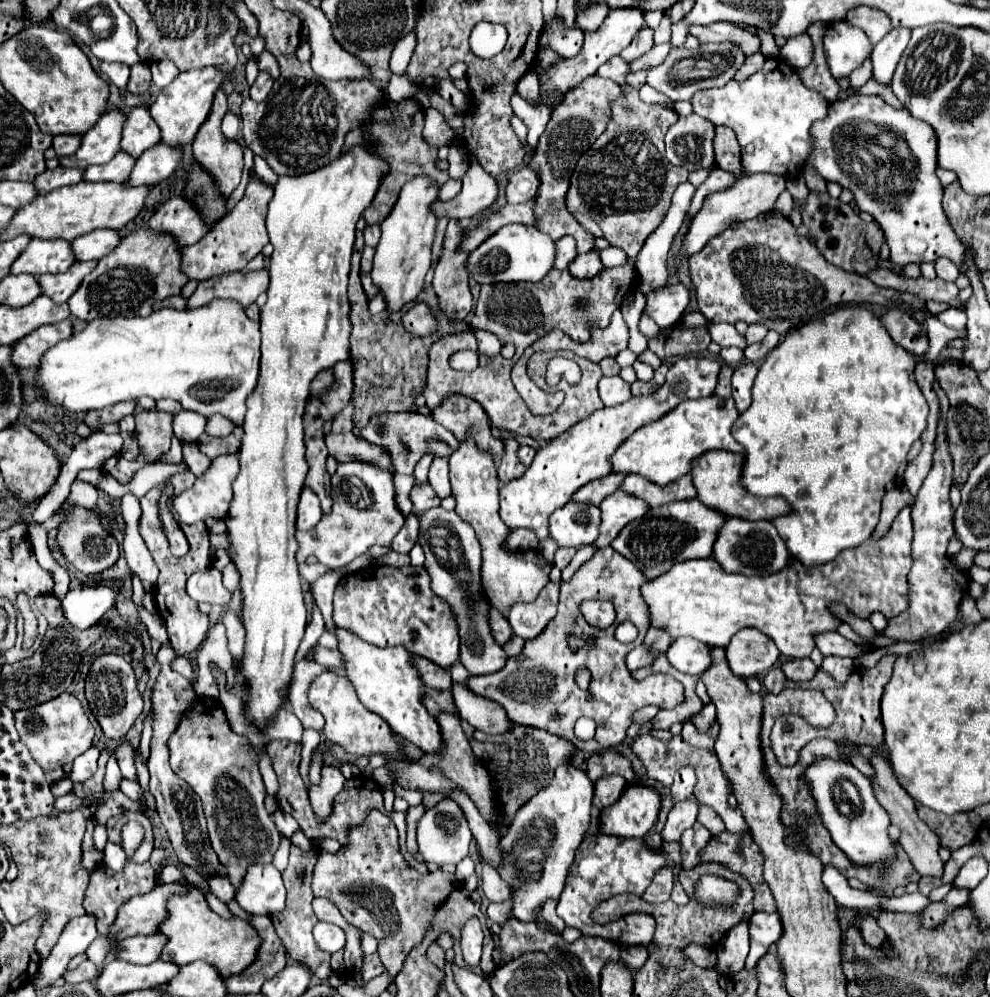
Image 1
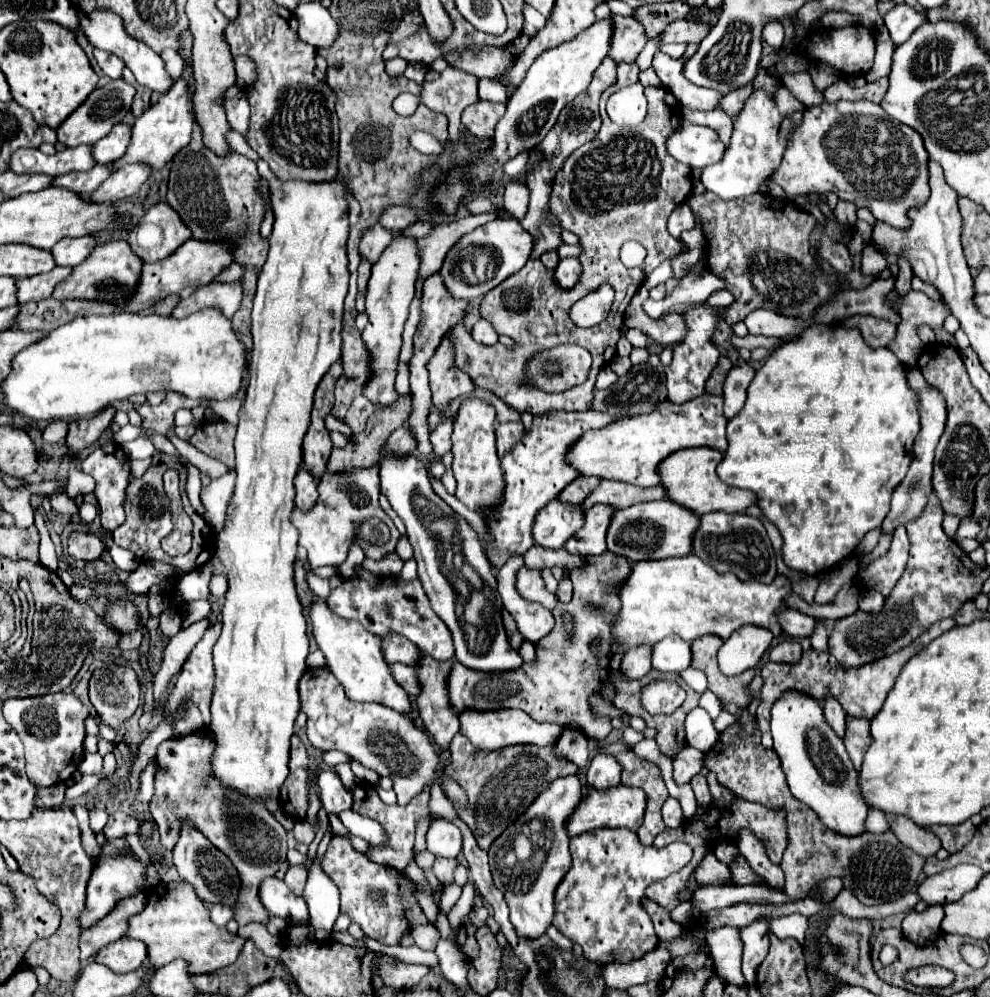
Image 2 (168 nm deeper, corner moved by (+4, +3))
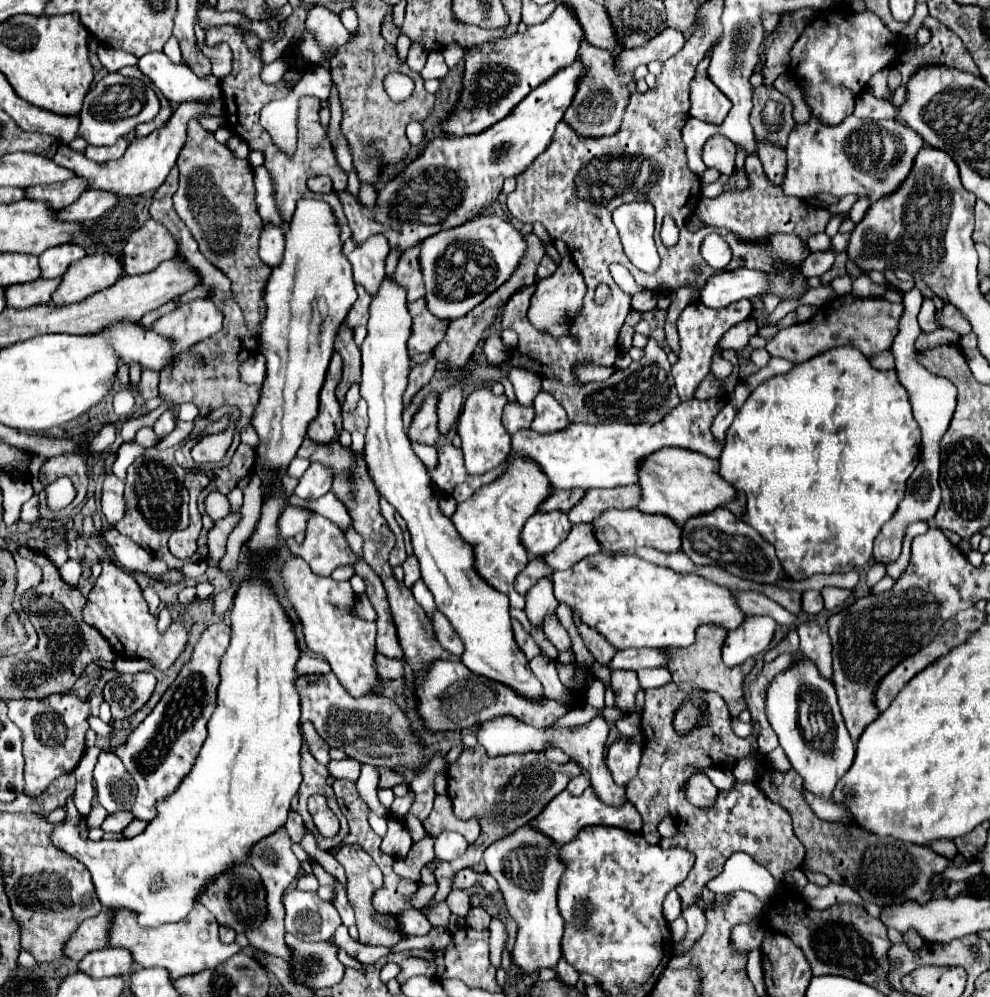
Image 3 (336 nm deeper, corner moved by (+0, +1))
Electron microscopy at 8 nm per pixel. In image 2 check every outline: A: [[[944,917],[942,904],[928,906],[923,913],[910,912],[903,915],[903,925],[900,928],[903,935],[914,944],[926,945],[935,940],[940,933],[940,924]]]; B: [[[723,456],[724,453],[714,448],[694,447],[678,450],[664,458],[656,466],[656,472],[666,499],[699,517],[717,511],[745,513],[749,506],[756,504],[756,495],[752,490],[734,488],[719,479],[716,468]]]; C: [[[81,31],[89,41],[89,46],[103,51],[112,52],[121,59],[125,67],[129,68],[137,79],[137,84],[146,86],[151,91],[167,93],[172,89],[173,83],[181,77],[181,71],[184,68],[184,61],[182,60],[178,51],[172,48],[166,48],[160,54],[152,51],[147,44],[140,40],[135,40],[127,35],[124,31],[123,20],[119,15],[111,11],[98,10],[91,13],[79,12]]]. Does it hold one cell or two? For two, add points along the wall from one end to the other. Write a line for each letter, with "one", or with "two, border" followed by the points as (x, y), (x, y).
A: one
B: one
C: two, border (161, 55), (160, 57), (164, 62), (166, 71), (175, 80)

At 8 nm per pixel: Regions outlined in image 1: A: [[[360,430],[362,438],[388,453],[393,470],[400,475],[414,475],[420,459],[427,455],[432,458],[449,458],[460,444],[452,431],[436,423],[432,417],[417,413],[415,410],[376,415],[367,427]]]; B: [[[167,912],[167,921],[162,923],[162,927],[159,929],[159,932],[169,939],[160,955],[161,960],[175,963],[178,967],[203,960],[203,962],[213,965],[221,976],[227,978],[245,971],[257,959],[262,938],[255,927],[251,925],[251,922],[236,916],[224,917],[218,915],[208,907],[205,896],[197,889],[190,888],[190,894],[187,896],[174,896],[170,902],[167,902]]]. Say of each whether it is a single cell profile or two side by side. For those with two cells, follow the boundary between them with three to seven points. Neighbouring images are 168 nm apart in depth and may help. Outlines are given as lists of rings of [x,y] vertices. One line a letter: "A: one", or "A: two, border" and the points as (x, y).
A: one
B: one

